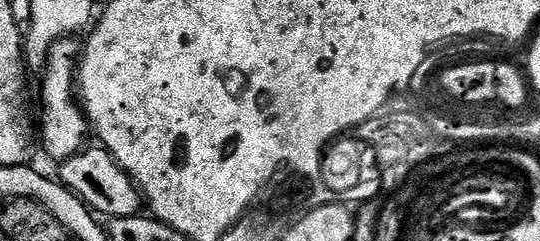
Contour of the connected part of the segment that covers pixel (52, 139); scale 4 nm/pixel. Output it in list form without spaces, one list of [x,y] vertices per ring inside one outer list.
[[[74,38],[63,39],[53,45],[47,56],[47,66],[42,72],[43,78],[43,131],[41,127],[41,147],[47,150],[47,155],[54,161],[62,161],[73,157],[78,151],[84,150],[88,142],[89,124],[82,106],[77,102],[73,90],[73,76],[77,71],[77,56],[80,54],[80,44],[75,44]]]

